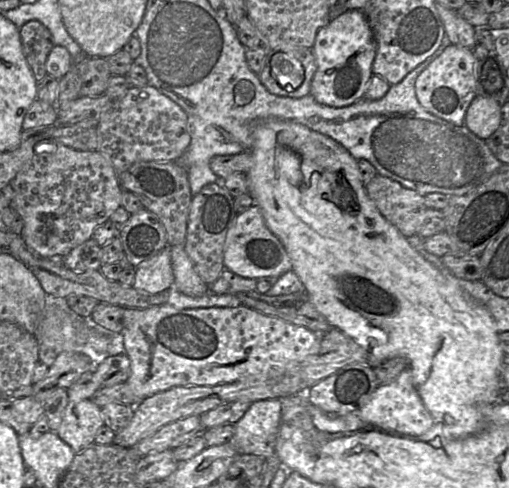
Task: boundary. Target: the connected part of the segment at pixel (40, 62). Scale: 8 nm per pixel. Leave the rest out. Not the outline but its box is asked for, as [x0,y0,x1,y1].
[20,20,54,83]

